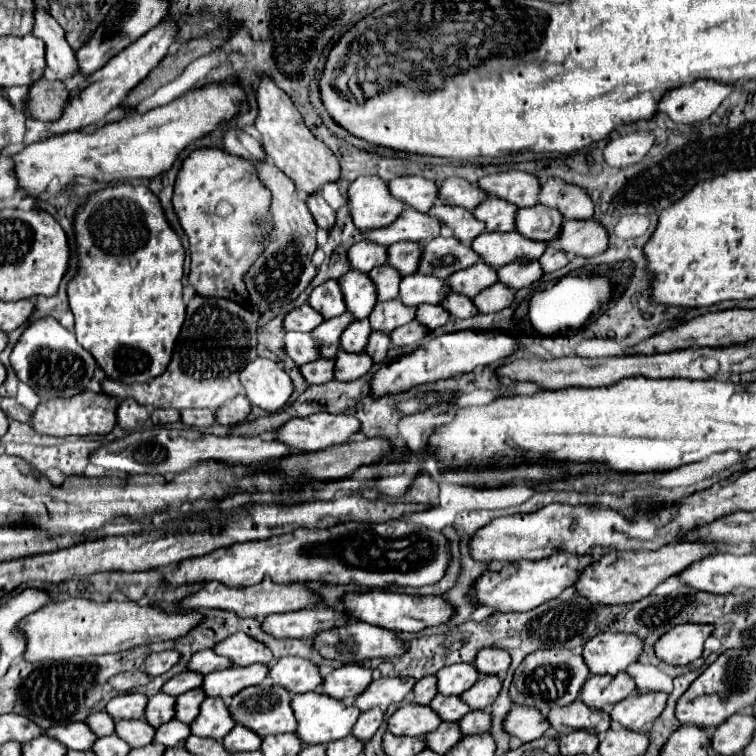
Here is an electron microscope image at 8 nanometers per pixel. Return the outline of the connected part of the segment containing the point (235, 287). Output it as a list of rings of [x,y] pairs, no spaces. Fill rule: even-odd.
[[[200,148],[194,150],[184,162],[176,178],[174,186],[174,212],[178,222],[188,236],[188,250],[190,250],[190,274],[188,284],[194,288],[198,296],[216,296],[226,298],[236,304],[248,306],[248,290],[244,286],[244,274],[256,262],[260,252],[270,240],[270,232],[274,230],[272,216],[270,216],[270,190],[258,178],[258,170],[254,162],[244,158],[236,158],[220,148]]]

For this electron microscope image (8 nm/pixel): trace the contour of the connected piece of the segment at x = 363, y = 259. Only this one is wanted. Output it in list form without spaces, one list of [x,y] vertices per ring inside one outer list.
[[[360,240],[348,250],[348,260],[350,260],[352,268],[362,270],[362,272],[370,272],[372,268],[382,266],[388,260],[388,248],[374,244],[374,242]]]

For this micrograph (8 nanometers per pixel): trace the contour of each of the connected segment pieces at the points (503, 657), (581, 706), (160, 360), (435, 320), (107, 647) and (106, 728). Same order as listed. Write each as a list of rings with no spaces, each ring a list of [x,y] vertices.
[[[482,648],[476,656],[476,668],[480,674],[498,674],[504,676],[512,658],[502,648]]]
[[[574,700],[574,704],[552,708],[548,714],[548,722],[560,734],[568,734],[572,730],[588,730],[588,732],[606,732],[610,728],[610,714],[606,710],[596,710],[586,706],[582,700]]]
[[[118,184],[118,186],[110,186],[104,188],[96,194],[90,196],[88,204],[82,206],[76,214],[76,222],[74,222],[74,230],[76,230],[76,240],[78,240],[78,250],[80,250],[80,270],[78,274],[70,280],[68,284],[68,300],[70,300],[70,310],[76,318],[76,326],[74,326],[74,334],[78,344],[88,350],[94,360],[98,362],[98,366],[104,370],[104,374],[112,380],[118,380],[122,384],[140,384],[140,382],[148,382],[160,374],[166,372],[170,358],[172,358],[172,350],[174,350],[174,342],[176,336],[182,328],[184,322],[184,300],[182,300],[182,276],[184,276],[184,248],[180,238],[174,234],[174,230],[170,228],[164,210],[160,206],[160,200],[146,188],[146,186],[130,186],[130,184]]]
[[[422,304],[418,308],[416,320],[420,320],[424,326],[428,326],[428,330],[436,330],[440,326],[444,326],[450,320],[450,314],[444,312],[444,308],[440,304],[432,306],[432,304]]]
[[[64,598],[58,602],[50,602],[44,608],[26,616],[20,622],[20,630],[28,638],[26,660],[64,660],[76,656],[130,650],[160,640],[176,640],[180,636],[186,636],[202,620],[204,614],[200,612],[168,614],[158,606],[142,606],[132,600],[94,602],[86,598]]]
[[[94,712],[92,716],[88,716],[88,726],[92,728],[92,732],[96,732],[96,736],[110,736],[116,730],[116,722],[108,712]]]

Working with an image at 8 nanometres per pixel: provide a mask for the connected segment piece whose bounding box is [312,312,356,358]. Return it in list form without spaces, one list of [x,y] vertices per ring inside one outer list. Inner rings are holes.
[[[344,312],[342,316],[336,316],[332,320],[324,320],[324,324],[320,324],[320,328],[312,330],[312,336],[316,340],[322,340],[322,350],[320,356],[324,358],[334,358],[340,350],[340,336],[344,332],[344,328],[348,328],[348,324],[352,324],[356,318],[352,316],[352,312]]]

